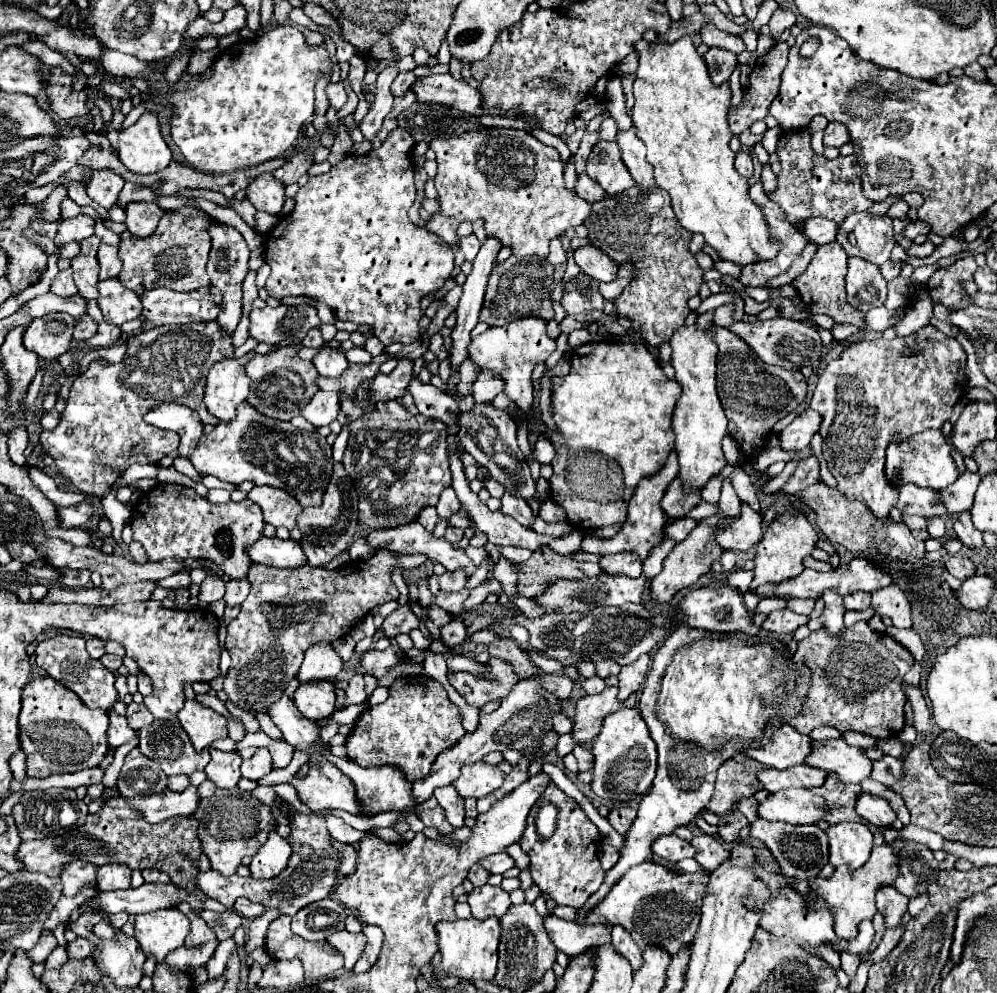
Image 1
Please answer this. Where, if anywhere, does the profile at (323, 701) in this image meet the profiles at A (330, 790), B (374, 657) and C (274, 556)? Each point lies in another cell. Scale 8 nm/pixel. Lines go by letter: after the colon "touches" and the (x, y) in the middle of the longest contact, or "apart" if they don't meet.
A: apart
B: apart
C: apart

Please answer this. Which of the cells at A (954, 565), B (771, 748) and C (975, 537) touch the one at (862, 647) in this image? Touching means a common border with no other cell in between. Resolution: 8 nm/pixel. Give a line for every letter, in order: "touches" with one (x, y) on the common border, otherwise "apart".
A: apart
B: touches (796, 729)
C: apart

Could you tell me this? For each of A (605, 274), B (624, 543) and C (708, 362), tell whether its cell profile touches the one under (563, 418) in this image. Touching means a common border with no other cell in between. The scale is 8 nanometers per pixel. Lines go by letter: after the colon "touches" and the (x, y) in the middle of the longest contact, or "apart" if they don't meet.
A: apart
B: touches (640, 480)
C: touches (673, 411)

